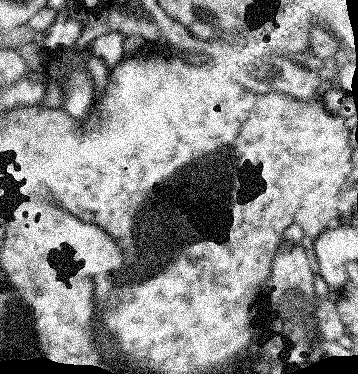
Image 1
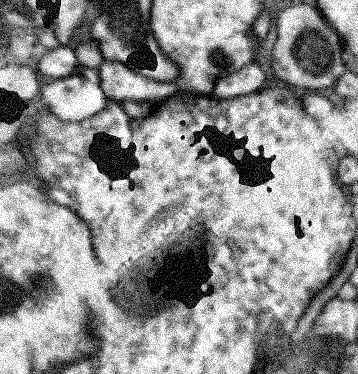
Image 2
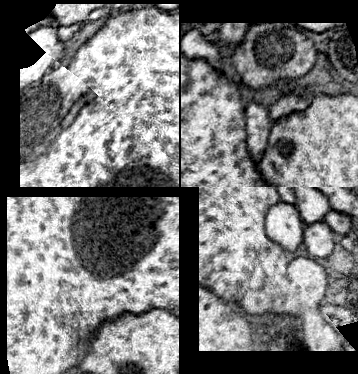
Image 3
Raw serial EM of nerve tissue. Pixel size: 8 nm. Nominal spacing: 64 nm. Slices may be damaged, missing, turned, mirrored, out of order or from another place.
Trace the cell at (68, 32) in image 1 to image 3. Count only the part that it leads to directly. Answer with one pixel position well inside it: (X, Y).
(318, 238)

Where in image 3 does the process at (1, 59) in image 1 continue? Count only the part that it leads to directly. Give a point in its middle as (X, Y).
(306, 278)

